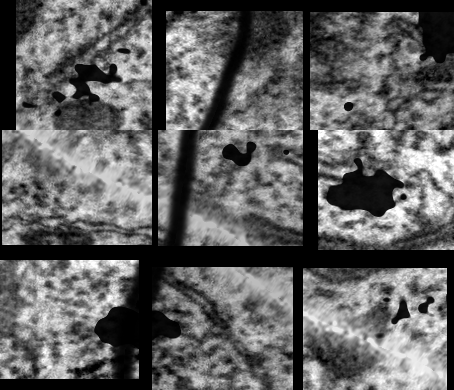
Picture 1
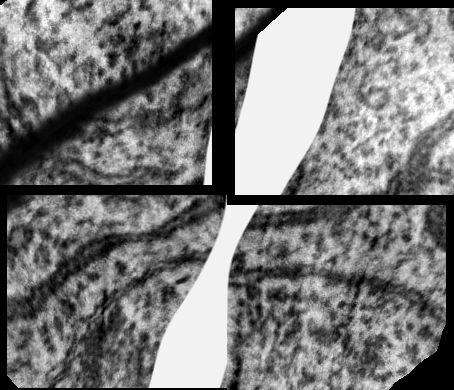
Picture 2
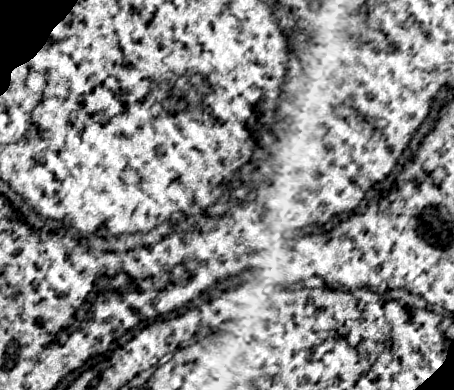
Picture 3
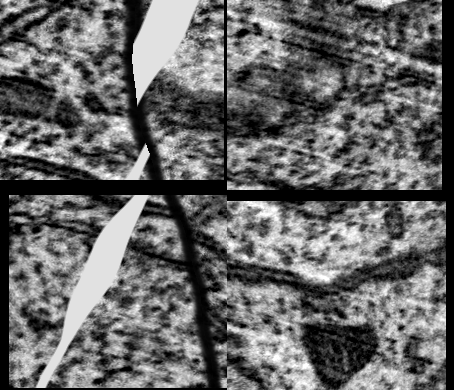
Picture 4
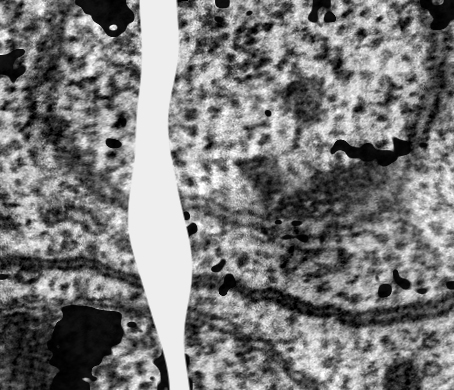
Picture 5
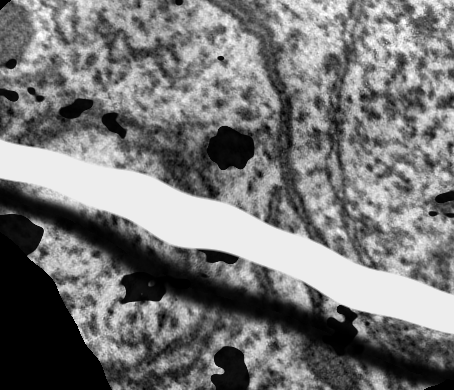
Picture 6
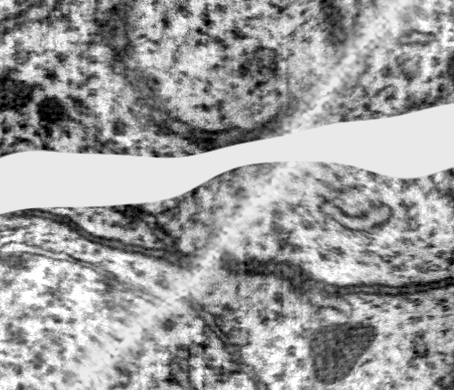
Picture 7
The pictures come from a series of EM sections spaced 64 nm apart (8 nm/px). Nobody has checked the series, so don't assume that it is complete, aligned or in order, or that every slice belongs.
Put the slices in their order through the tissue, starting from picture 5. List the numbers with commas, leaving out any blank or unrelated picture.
5, 3, 2, 6, 7, 4, 1

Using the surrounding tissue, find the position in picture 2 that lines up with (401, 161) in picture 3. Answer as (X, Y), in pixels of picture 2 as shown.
(430, 155)

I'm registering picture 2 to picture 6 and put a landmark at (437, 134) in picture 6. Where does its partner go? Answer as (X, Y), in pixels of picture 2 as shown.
(297, 381)

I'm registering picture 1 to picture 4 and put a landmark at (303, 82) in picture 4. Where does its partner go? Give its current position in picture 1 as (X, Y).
(323, 84)

